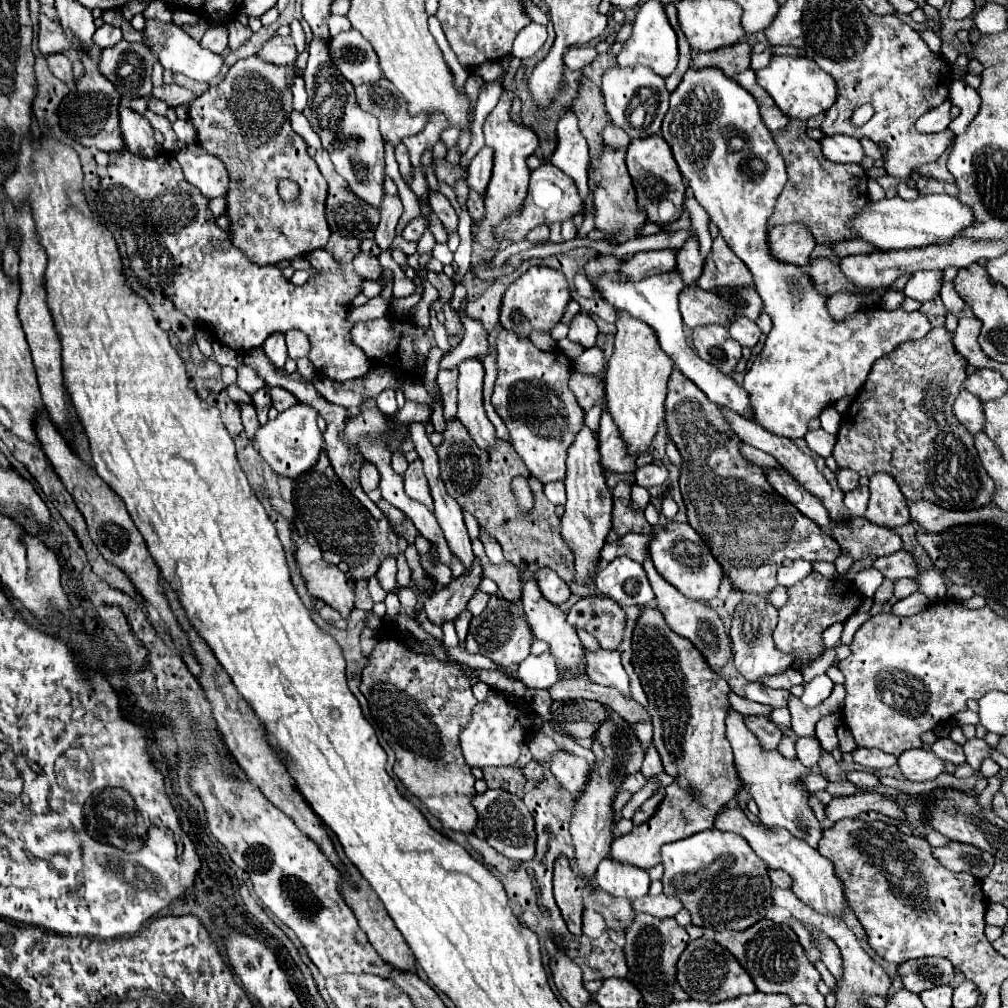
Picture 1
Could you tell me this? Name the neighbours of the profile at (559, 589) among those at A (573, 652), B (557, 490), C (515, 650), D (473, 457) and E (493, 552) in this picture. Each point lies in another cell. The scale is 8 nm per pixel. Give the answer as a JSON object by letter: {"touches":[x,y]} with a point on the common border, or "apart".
{"A":{"touches":[542,593]},"B":"apart","C":"apart","D":{"touches":[551,569]},"E":"apart"}

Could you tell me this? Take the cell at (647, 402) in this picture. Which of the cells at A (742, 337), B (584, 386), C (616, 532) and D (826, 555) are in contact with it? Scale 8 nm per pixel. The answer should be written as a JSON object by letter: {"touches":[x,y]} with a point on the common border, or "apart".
{"A":"apart","B":{"touches":[603,391]},"C":"apart","D":{"touches":[666,394]}}

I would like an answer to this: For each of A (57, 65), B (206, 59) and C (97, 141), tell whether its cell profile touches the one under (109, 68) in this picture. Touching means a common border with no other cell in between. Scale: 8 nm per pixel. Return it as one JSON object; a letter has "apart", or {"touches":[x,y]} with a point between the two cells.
{"A":"apart","B":{"touches":[152,51]},"C":{"touches":[111,83]}}

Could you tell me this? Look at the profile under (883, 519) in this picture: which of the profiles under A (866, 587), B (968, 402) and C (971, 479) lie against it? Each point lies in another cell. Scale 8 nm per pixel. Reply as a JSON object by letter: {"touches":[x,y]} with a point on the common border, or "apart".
{"A":"apart","B":"apart","C":{"touches":[894,480]}}

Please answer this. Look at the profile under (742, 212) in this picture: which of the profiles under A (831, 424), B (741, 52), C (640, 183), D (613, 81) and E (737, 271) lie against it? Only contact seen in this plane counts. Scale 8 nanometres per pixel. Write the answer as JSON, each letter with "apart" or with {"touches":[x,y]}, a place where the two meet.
{"A":{"touches":[824,408]},"B":{"touches":[714,67]},"C":{"touches":[674,159]},"D":{"touches":[665,113]},"E":{"touches":[738,257]}}

